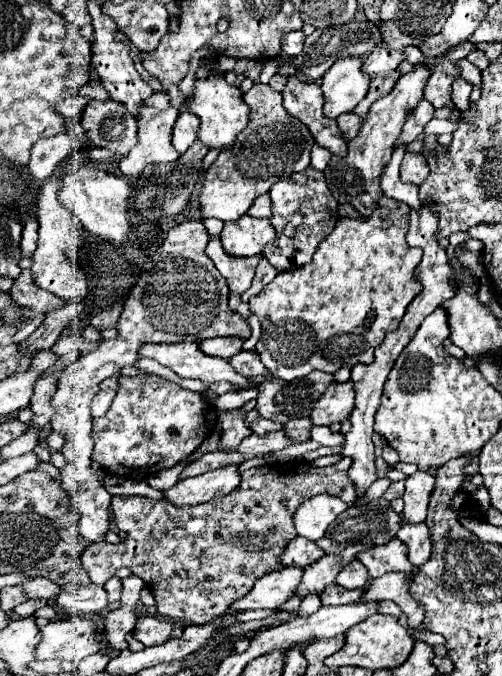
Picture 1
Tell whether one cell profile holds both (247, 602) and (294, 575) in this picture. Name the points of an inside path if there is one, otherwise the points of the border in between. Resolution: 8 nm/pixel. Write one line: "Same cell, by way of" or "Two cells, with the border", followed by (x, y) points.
Same cell, by way of (247, 601), (260, 591)

